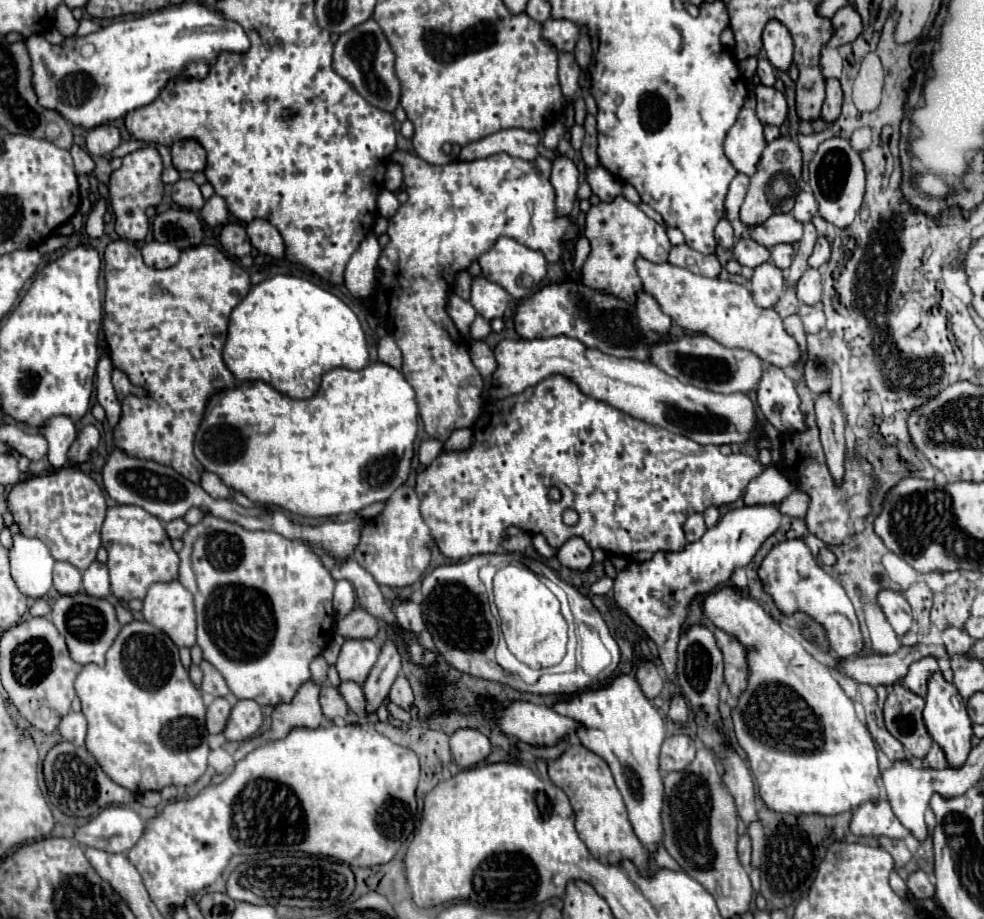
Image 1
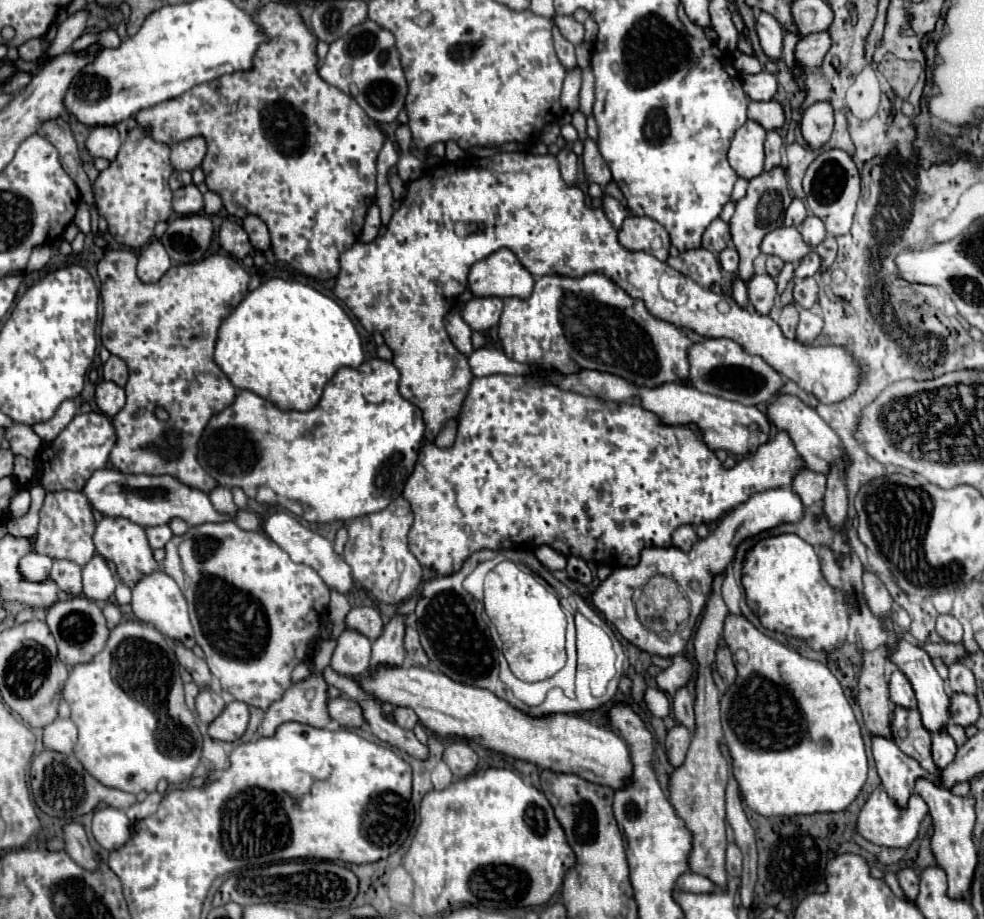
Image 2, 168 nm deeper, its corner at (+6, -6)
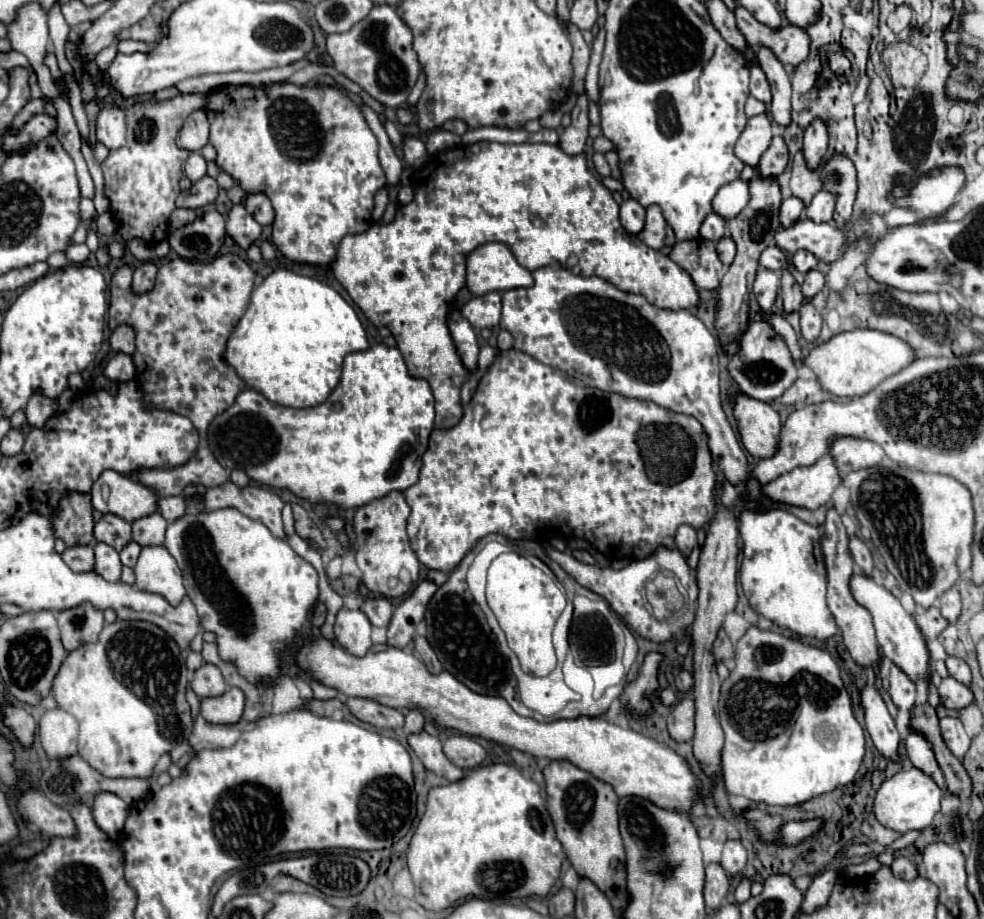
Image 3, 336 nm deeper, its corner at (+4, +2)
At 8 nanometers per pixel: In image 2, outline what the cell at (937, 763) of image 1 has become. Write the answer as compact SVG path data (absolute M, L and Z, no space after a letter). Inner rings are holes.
M938 732L932 736L932 758L934 758L934 764L938 764L938 768L946 768L952 760L954 760L954 754L956 754L956 744L954 740L950 738L950 734L946 732Z

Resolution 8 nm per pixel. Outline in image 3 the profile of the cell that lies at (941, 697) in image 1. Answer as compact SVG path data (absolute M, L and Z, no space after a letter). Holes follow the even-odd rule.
M862 572L860 574L852 574L850 592L852 592L854 600L872 614L874 628L876 628L876 638L878 638L882 654L886 658L890 658L912 680L928 680L928 676L930 676L930 654L928 654L928 648L924 644L924 638L922 638L912 614L908 614L902 608L900 600L896 596L892 596L884 586L876 584L872 576L866 576Z

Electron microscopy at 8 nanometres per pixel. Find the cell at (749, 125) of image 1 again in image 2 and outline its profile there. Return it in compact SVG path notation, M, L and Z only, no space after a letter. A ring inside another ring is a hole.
M746 120L746 124L736 130L730 142L728 162L740 178L750 180L764 170L764 138L766 130L752 120Z

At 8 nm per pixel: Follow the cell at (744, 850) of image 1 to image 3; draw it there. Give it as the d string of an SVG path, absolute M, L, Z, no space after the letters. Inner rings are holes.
M728 840L724 842L724 854L720 860L720 866L730 874L740 874L746 866L746 848L740 840Z

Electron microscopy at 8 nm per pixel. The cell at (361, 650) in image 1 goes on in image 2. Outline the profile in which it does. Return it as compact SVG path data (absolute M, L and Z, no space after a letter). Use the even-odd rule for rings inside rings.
M344 630L338 638L330 666L340 676L354 680L368 672L370 652L372 652L370 640L364 634L356 632L356 630Z

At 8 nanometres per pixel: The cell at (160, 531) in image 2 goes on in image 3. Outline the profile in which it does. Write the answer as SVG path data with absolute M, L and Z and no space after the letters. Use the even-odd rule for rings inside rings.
M154 512L152 516L144 516L140 520L132 522L132 540L140 546L158 546L164 544L164 532L168 522L160 516L160 512Z

